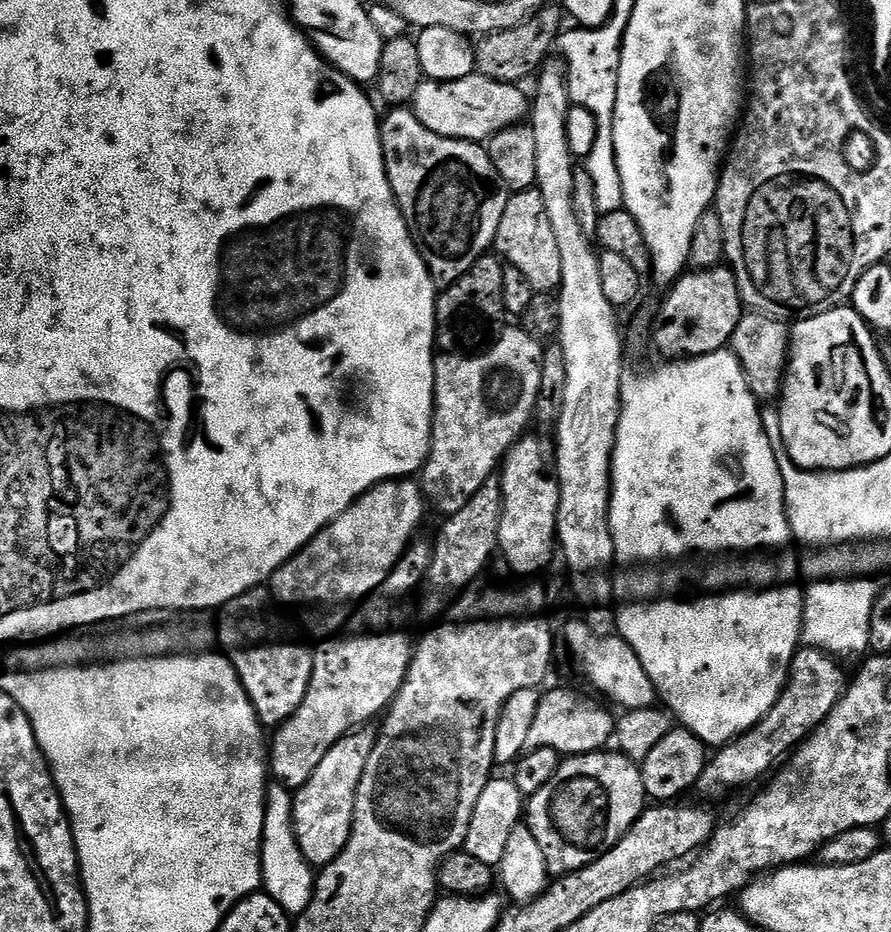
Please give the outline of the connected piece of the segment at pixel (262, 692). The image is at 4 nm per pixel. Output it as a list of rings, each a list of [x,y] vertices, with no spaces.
[[[261,586],[242,594],[223,609],[224,617],[218,624],[218,644],[234,666],[260,723],[265,729],[275,730],[287,722],[302,706],[312,677],[313,649],[300,644],[275,644],[287,634],[288,628],[272,609],[274,597]]]

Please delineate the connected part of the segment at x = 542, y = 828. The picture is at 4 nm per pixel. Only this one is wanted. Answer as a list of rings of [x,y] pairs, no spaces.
[[[601,750],[598,752],[591,752],[585,756],[569,756],[561,763],[560,768],[556,772],[556,778],[544,789],[543,792],[537,796],[531,797],[526,804],[526,826],[534,834],[534,842],[538,842],[538,846],[544,846],[546,850],[545,858],[550,858],[548,863],[549,873],[554,870],[560,870],[560,878],[571,877],[574,873],[574,866],[576,872],[581,872],[582,869],[590,866],[598,858],[602,858],[608,851],[616,845],[620,839],[631,830],[632,825],[635,824],[637,818],[646,810],[646,797],[644,794],[644,787],[642,786],[642,774],[640,773],[640,764],[635,760],[627,760],[625,756],[621,756],[616,750]]]

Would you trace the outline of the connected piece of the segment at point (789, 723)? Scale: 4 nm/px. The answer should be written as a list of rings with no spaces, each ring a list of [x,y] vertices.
[[[815,650],[797,651],[792,660],[792,675],[788,685],[770,710],[770,714],[745,736],[719,749],[720,752],[709,759],[708,765],[698,778],[695,791],[701,792],[708,800],[720,800],[727,792],[736,792],[747,784],[764,776],[780,759],[796,751],[844,697],[846,679],[832,664],[827,655]]]

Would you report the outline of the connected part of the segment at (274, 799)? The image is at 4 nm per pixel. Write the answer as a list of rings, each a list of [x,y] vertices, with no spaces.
[[[279,782],[269,783],[265,792],[263,846],[260,861],[263,864],[263,891],[278,902],[290,916],[300,915],[308,908],[315,892],[315,873],[297,844],[293,830],[293,795]]]

